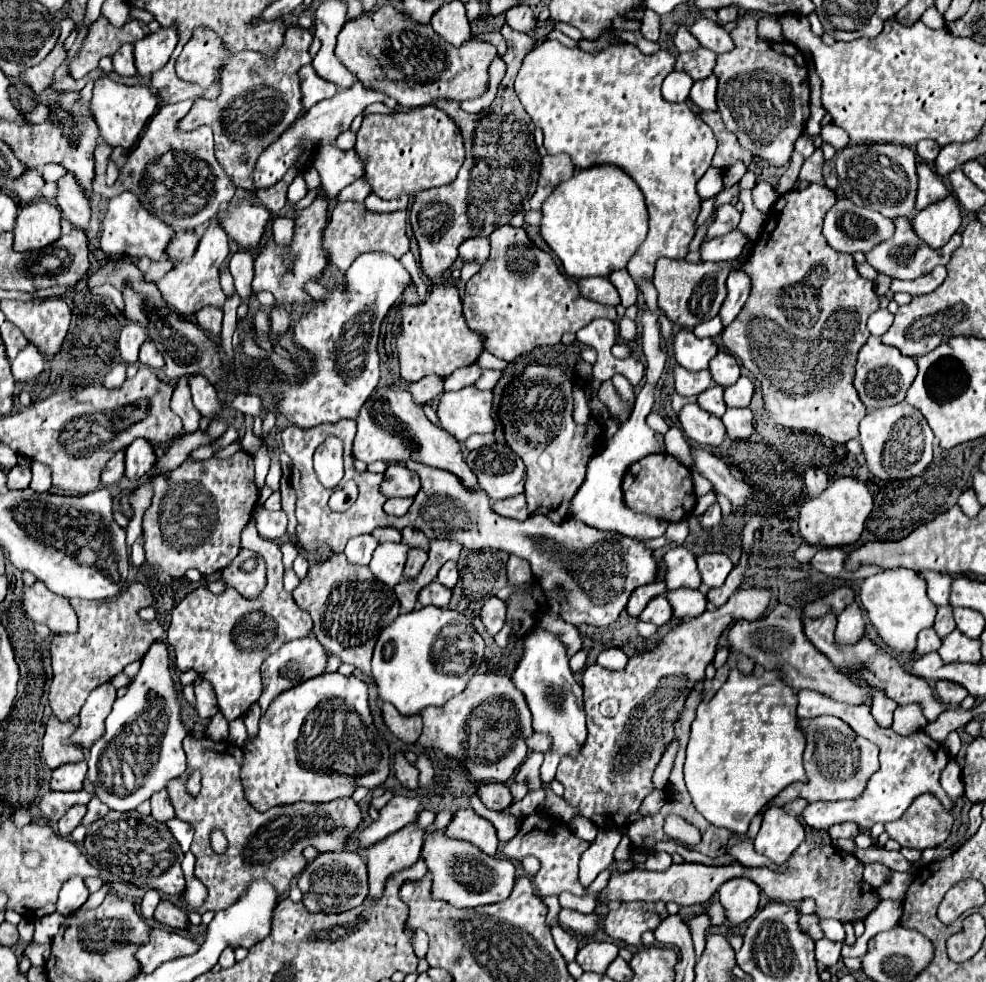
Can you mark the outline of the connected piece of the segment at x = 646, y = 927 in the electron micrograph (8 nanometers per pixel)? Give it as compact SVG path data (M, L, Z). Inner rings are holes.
M662 901L622 902L619 909L608 911L608 915L602 919L602 931L616 941L624 941L626 945L640 947L642 933L654 931L658 923L662 923L666 917L668 911Z

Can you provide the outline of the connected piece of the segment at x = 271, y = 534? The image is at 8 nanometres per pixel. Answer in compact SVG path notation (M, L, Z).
M262 509L256 513L256 529L266 539L280 539L286 533L286 523L288 517L282 509L280 511Z

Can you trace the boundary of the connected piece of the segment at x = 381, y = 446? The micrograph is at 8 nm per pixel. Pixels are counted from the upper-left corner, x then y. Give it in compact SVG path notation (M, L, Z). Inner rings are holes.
M382 385L376 389L370 399L362 405L358 415L358 433L354 439L354 457L364 463L384 461L384 463L398 463L406 461L408 453L412 459L422 461L424 465L446 469L452 475L456 475L462 485L470 491L480 491L476 475L470 471L470 467L464 461L462 445L446 431L442 431L438 425L432 425L422 405L414 403L412 395L396 385Z

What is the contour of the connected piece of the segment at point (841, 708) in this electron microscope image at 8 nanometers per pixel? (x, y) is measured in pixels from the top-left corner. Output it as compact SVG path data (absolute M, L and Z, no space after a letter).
M798 691L798 717L800 719L814 719L820 715L834 715L840 717L844 723L848 723L858 735L870 739L880 747L880 769L870 777L870 783L866 791L854 799L854 801L834 801L834 803L808 803L808 807L802 811L802 819L812 829L828 829L834 823L842 821L854 821L862 829L870 829L874 823L888 823L896 821L904 815L904 811L912 805L912 801L922 793L936 795L944 807L950 811L952 801L940 787L940 773L948 763L946 749L930 739L924 731L918 731L914 735L902 737L894 733L892 729L880 727L868 705L846 705L846 703L834 703L832 699L826 699L826 695L818 695L812 691Z

